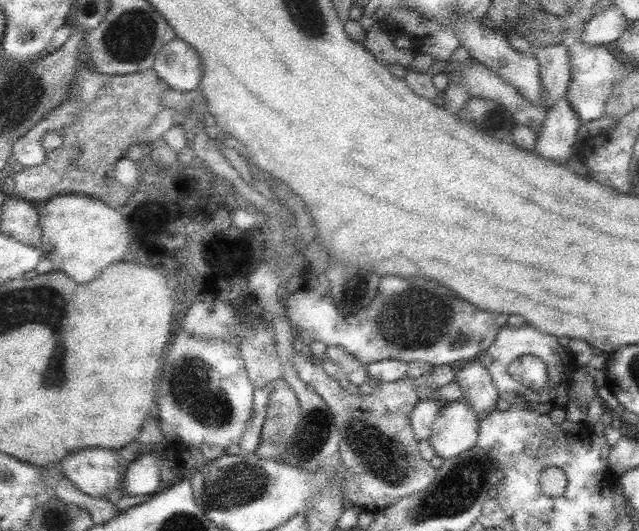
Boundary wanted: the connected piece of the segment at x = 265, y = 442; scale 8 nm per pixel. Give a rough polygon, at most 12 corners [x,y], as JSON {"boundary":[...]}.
{"boundary":[[285,380],[272,384],[254,452],[284,456],[296,438],[299,399]]}

